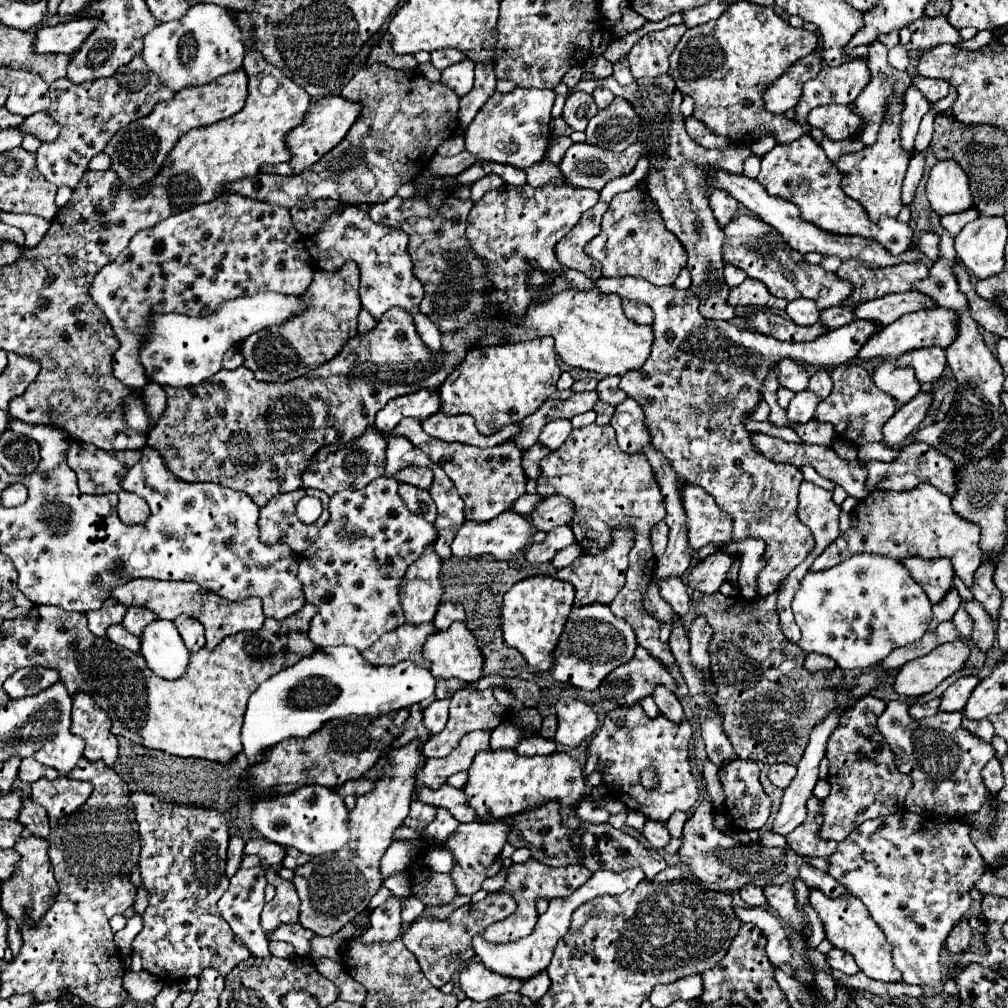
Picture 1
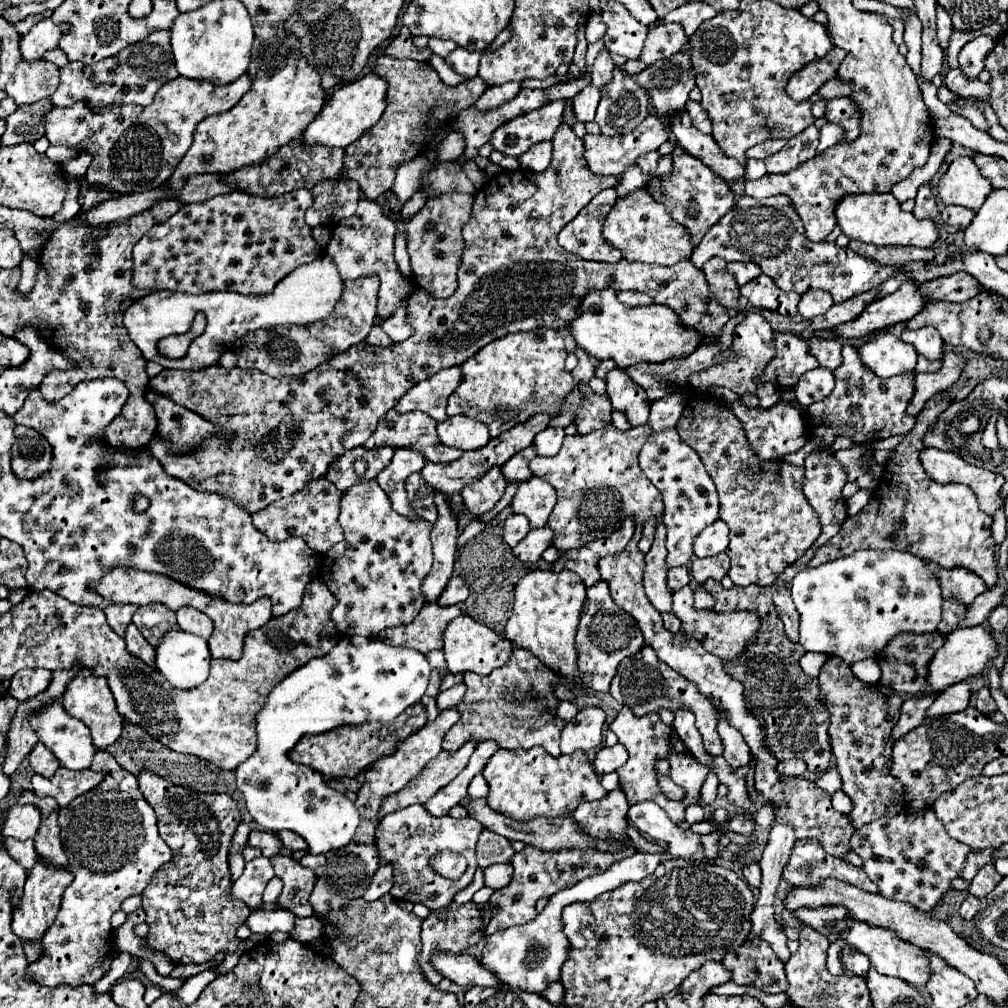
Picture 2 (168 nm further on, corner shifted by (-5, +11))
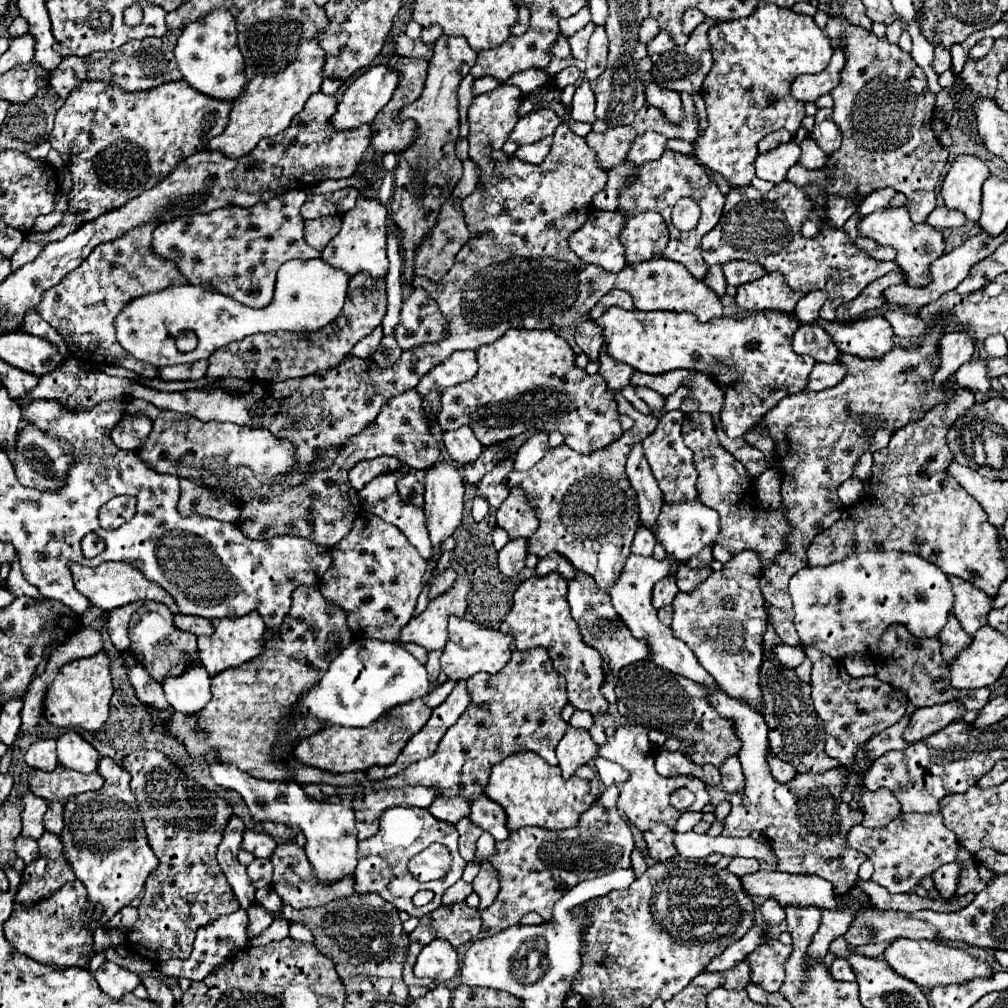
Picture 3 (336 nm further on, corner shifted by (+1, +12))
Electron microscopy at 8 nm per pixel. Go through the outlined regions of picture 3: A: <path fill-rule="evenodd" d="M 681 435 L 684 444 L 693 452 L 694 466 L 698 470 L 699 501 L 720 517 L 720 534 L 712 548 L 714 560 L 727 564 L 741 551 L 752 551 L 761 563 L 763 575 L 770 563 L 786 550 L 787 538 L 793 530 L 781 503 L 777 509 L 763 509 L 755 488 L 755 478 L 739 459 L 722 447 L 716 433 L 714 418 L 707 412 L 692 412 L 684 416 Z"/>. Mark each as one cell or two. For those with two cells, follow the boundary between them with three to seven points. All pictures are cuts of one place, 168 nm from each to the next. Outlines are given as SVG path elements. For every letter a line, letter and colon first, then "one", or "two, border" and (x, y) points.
A: one

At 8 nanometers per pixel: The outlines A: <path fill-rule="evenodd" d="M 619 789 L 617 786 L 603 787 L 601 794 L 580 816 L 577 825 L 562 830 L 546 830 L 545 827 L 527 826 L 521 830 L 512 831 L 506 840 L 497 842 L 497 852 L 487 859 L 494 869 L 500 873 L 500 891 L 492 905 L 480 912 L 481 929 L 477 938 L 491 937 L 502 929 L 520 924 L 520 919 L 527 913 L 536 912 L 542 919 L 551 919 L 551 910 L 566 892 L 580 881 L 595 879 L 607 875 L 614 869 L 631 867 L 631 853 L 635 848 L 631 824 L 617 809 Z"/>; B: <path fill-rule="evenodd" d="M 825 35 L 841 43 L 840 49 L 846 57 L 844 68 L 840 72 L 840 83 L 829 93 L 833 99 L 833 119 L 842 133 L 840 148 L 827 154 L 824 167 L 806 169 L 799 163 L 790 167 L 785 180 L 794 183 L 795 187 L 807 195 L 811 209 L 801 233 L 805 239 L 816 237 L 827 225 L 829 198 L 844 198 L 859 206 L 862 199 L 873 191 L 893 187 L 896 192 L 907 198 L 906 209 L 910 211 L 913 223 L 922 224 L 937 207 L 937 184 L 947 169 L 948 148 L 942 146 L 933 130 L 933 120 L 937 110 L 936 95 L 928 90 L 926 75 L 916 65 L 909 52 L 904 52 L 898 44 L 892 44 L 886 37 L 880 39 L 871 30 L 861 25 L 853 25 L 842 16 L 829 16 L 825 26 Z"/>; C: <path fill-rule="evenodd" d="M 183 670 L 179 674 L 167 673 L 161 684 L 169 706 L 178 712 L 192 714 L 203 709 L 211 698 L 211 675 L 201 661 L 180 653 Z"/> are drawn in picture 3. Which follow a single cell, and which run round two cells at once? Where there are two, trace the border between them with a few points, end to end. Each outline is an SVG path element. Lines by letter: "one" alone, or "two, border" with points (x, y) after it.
A: one
B: one
C: one

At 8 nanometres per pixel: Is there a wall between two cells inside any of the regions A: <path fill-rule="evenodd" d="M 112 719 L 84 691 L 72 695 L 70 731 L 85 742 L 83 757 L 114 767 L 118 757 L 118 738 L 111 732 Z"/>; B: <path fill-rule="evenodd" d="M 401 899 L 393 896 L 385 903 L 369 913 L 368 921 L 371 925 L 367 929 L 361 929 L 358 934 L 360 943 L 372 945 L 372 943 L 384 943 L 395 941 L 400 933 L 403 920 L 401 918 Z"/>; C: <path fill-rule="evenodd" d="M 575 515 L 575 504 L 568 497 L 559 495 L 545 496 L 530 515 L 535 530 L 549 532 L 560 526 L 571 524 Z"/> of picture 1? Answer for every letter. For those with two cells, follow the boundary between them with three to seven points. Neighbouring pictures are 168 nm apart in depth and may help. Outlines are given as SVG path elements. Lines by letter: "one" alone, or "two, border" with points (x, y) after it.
A: one
B: one
C: one

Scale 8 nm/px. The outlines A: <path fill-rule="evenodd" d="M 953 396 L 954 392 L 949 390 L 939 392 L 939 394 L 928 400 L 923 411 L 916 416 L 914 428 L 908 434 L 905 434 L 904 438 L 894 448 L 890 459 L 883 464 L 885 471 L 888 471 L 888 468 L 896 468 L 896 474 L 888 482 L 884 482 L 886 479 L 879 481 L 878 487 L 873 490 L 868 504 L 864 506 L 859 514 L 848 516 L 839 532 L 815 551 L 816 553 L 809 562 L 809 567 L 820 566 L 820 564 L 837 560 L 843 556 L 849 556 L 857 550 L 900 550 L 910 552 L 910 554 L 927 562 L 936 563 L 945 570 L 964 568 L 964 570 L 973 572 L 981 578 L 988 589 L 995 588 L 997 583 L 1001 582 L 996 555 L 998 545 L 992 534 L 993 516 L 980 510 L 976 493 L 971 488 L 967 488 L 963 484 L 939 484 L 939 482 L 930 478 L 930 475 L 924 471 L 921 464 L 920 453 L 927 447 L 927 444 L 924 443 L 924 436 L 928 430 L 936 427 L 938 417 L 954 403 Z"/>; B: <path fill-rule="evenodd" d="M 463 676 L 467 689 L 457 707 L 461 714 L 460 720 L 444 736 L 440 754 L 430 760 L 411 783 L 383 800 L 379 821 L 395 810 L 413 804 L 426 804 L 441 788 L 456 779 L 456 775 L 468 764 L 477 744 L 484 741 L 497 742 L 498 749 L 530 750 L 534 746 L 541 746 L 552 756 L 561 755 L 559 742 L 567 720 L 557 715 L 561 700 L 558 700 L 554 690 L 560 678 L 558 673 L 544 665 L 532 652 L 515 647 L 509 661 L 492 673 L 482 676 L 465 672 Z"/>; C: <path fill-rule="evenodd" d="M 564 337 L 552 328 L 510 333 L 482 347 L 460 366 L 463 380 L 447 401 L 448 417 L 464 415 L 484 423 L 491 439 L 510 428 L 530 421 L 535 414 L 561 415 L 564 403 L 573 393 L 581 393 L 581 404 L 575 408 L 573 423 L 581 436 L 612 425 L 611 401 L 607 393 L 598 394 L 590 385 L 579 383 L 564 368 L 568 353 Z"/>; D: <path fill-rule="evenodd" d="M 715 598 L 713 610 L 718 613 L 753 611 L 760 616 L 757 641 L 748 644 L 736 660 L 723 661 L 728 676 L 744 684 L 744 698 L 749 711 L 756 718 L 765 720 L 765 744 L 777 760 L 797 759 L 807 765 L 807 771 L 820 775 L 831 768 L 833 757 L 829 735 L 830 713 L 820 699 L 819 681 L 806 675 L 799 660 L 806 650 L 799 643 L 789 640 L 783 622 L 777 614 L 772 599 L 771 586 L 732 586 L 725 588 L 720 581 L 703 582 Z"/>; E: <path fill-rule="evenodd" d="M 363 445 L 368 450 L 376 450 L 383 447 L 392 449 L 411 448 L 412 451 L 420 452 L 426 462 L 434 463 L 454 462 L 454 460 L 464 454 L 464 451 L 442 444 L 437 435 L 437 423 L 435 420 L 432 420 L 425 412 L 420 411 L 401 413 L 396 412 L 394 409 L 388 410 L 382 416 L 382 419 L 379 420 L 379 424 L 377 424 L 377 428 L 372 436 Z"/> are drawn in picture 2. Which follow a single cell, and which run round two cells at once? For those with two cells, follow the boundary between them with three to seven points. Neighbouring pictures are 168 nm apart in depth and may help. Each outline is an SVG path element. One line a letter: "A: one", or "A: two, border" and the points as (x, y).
A: one
B: two, border (477, 743), (470, 739), (452, 754), (445, 750), (442, 751)
C: one
D: one
E: one

